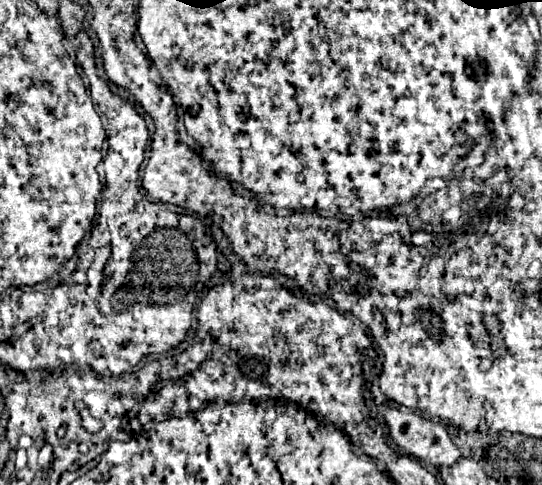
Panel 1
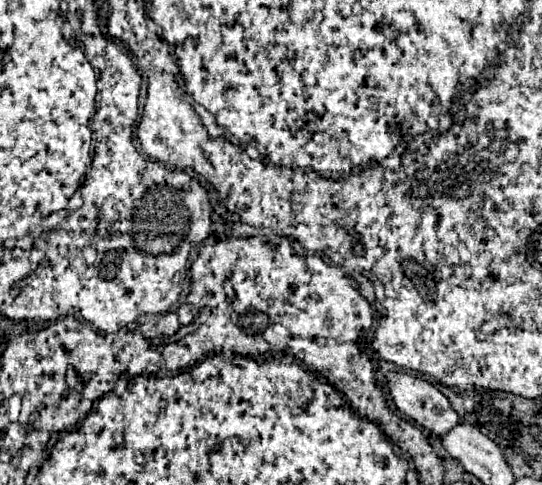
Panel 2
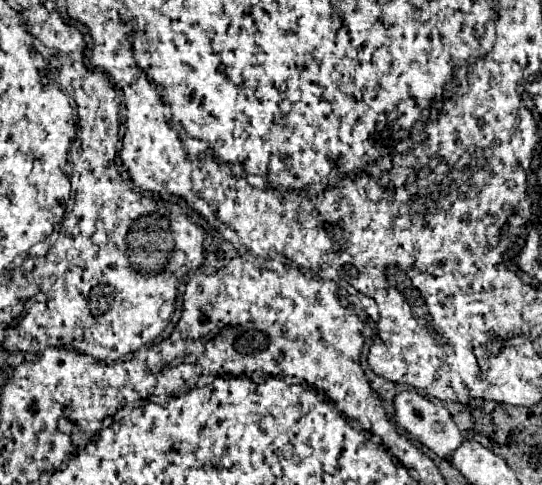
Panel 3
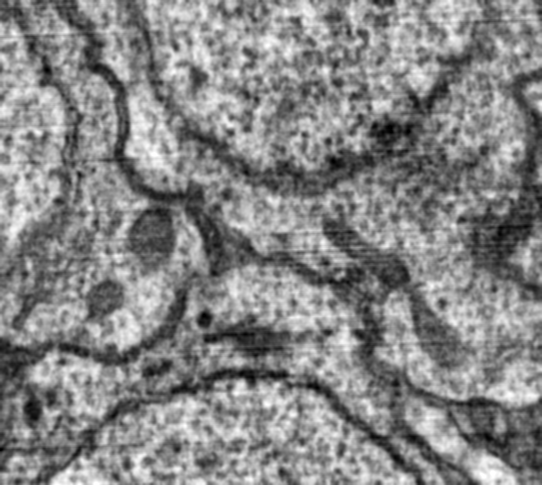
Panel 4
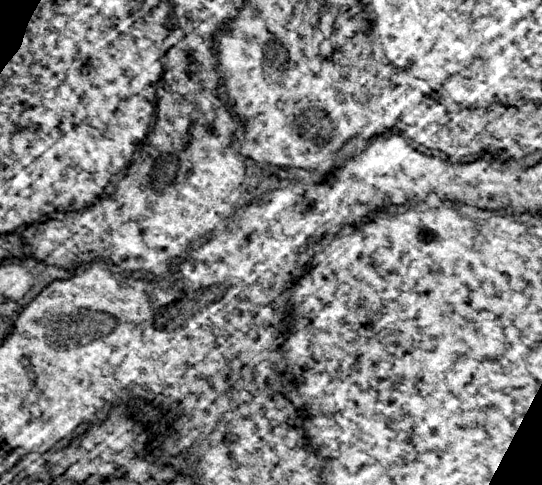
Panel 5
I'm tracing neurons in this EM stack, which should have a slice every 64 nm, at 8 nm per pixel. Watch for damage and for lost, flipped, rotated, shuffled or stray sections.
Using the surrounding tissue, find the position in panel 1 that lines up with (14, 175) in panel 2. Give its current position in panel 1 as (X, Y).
(21, 220)

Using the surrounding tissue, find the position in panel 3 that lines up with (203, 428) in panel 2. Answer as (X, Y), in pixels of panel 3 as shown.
(201, 454)

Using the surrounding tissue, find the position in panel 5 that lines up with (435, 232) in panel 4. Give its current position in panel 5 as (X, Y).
(180, 373)

